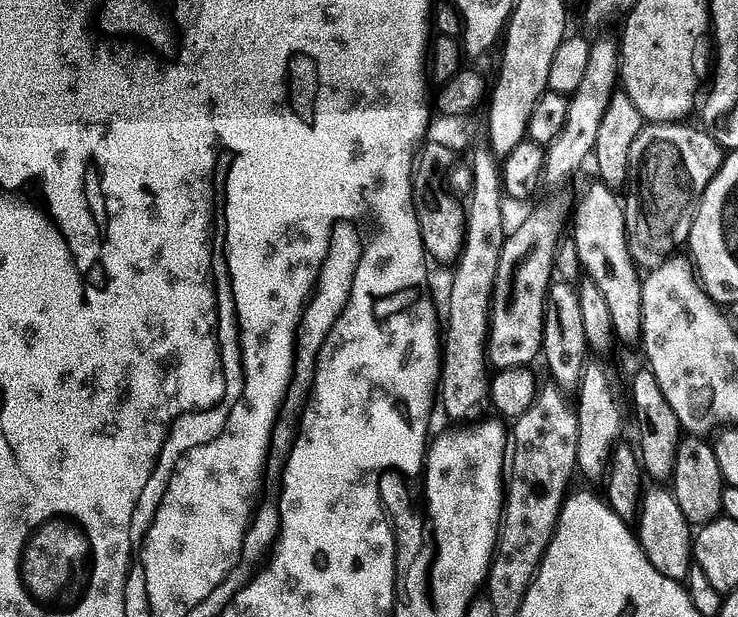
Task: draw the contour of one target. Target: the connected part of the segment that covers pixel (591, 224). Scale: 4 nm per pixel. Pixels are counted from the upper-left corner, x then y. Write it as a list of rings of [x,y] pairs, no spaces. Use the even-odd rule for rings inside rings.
[[[603,182],[595,183],[589,186],[576,210],[576,256],[584,266],[583,273],[594,280],[606,298],[610,312],[616,312],[616,316],[643,316],[644,281],[628,249],[621,197]]]

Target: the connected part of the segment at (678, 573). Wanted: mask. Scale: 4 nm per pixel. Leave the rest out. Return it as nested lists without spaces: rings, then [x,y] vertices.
[[[660,484],[647,487],[643,493],[638,521],[638,539],[650,566],[671,580],[687,581],[694,563],[692,545],[694,525],[689,522],[671,489]]]

